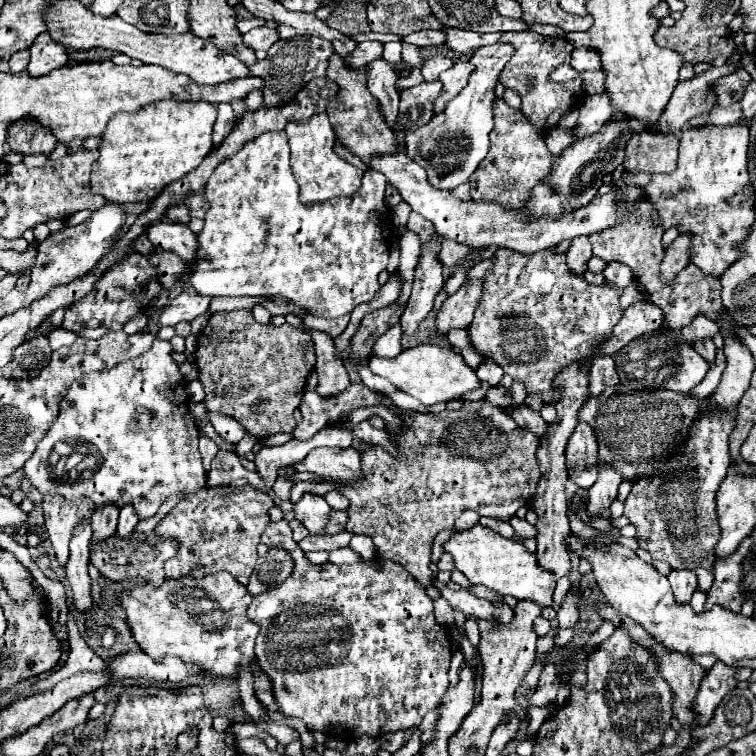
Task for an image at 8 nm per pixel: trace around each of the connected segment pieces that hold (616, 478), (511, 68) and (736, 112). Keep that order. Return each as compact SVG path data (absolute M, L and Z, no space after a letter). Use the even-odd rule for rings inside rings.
M602 468L596 484L588 490L588 514L604 512L612 500L618 496L618 486L622 482L622 472L612 468Z
M504 32L498 42L512 44L514 56L506 62L504 70L500 72L500 84L516 90L522 98L522 112L524 116L542 132L546 128L556 126L558 118L562 118L566 112L574 110L580 102L580 84L582 78L574 78L568 82L552 82L550 74L556 70L558 64L570 62L572 58L572 44L566 38L546 38L538 32Z
M732 104L728 108L714 106L708 118L712 126L734 126L738 120L740 120L740 104Z

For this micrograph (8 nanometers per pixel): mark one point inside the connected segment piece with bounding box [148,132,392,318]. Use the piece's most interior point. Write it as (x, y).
(326, 257)

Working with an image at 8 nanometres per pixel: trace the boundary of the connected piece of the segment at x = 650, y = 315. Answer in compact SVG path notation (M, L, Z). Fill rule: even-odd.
M640 302L624 310L622 320L616 324L612 330L610 340L604 340L600 344L600 354L602 356L614 356L622 346L632 342L634 338L654 332L662 326L664 318L660 316L660 310L654 308L652 302Z

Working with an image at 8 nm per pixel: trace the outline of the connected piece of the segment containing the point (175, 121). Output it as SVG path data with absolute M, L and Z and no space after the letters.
M160 100L136 112L112 116L98 146L100 158L92 166L92 192L102 194L114 204L148 202L156 198L168 184L198 168L212 150L214 120L214 104L178 100Z

